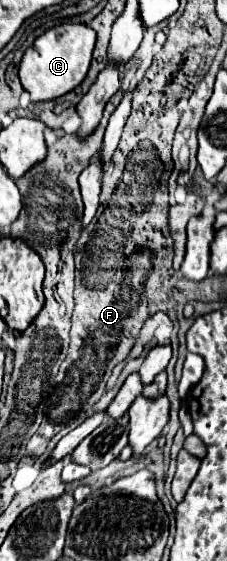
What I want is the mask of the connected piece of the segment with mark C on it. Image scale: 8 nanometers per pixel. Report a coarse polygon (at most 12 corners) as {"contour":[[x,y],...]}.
{"contour":[[87,24],[41,34],[19,64],[31,102],[83,82],[97,34]]}

